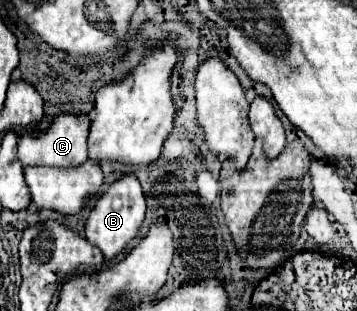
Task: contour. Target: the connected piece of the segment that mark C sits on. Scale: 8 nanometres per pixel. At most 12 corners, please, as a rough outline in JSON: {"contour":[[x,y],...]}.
{"contour":[[62,114],[18,140],[18,162],[78,168],[88,116]]}

